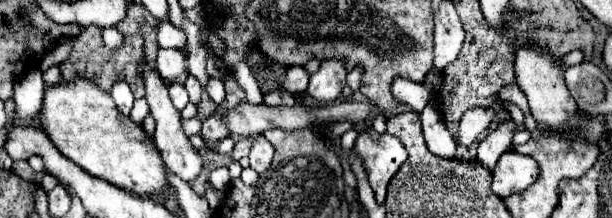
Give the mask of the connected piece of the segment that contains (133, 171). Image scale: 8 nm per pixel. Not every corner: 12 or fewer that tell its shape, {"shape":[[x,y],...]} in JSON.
{"shape":[[96,82],[46,86],[38,122],[88,174],[138,196],[164,162]]}

